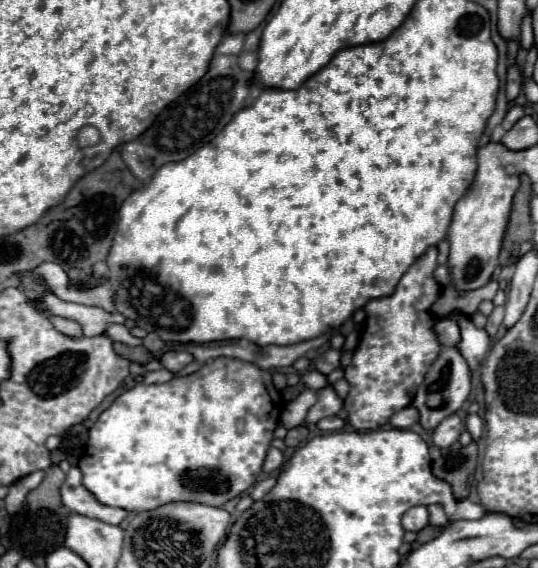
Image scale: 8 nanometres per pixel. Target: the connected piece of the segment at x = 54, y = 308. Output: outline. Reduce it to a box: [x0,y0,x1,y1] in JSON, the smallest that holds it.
[43,292,127,338]

